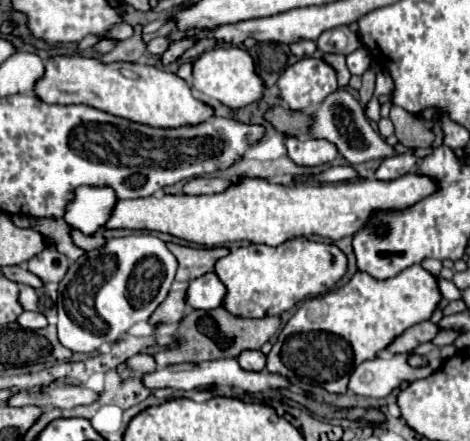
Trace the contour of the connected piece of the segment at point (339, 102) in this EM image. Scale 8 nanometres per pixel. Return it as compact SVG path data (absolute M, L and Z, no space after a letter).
M338 89L336 93L328 95L326 101L320 105L320 109L312 111L314 123L312 123L312 135L314 137L324 137L328 141L332 141L340 155L346 157L346 161L350 165L356 163L364 163L370 159L384 159L384 157L394 157L398 155L394 147L390 147L368 123L366 115L364 115L364 107L344 89Z

